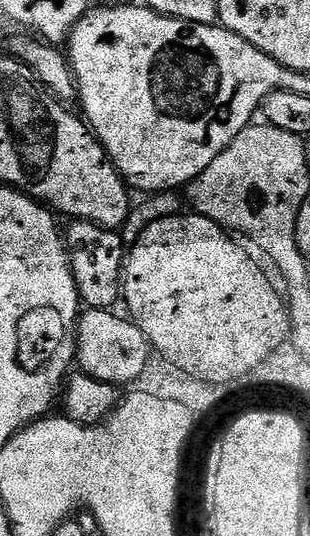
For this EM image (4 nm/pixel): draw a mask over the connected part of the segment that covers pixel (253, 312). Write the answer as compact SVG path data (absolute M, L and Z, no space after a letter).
M179 214L177 216L164 217L160 221L152 222L140 234L138 241L128 248L125 261L122 265L122 294L121 299L126 300L125 311L129 319L138 325L138 329L148 338L151 349L158 356L174 361L176 364L186 368L187 372L193 372L196 376L206 377L206 380L230 380L230 377L239 376L246 372L247 368L254 367L266 353L278 344L279 340L286 335L286 317L282 311L282 306L278 303L278 298L274 296L275 281L267 276L261 263L257 259L253 260L236 241L227 229L210 221L204 216L197 214Z

